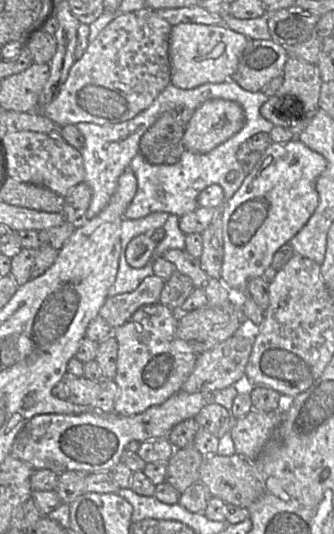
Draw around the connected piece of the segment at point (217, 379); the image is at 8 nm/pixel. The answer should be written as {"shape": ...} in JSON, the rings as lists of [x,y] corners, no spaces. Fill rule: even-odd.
{"shape":[[[232,336],[198,354],[194,369],[181,391],[210,394],[233,386],[245,376],[253,342],[254,339]]]}

